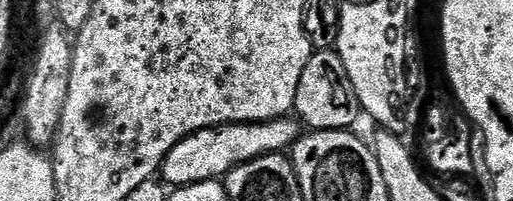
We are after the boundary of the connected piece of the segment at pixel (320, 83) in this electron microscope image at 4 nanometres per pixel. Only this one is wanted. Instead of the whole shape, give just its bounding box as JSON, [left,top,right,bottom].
[293,49,364,131]

